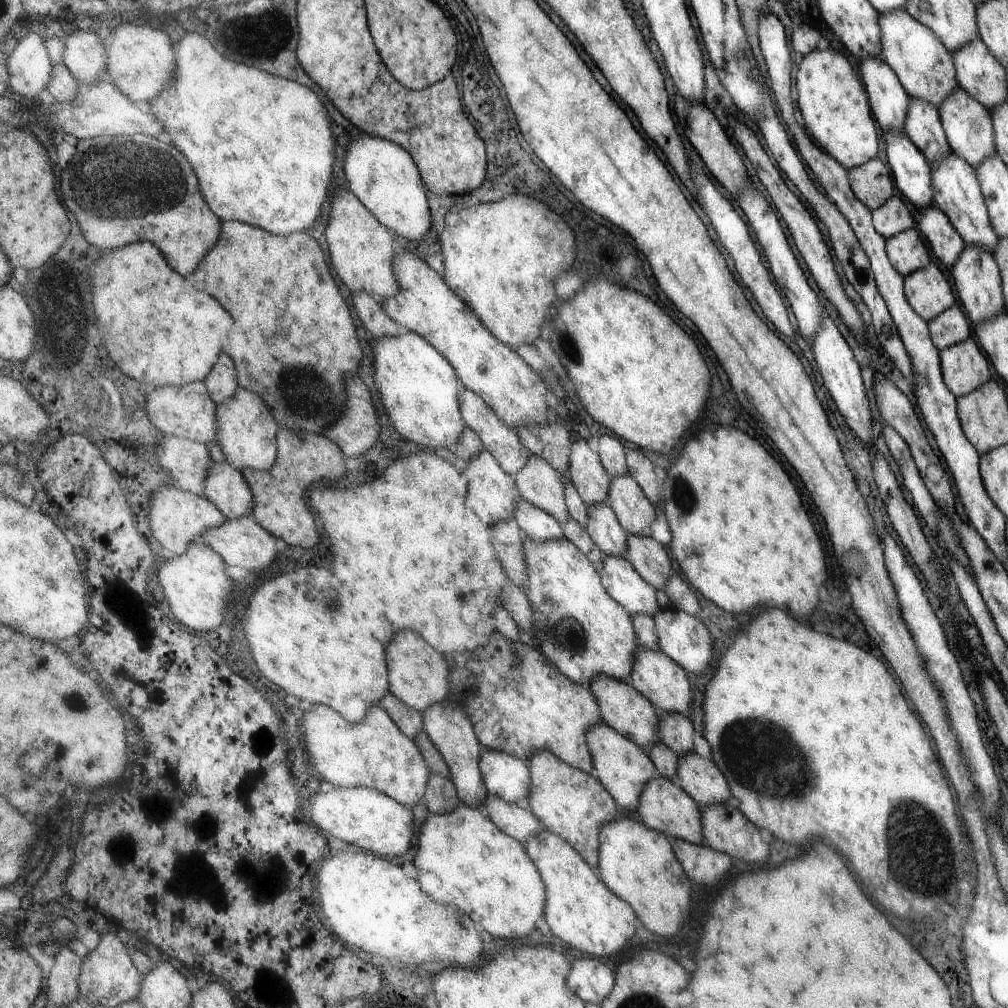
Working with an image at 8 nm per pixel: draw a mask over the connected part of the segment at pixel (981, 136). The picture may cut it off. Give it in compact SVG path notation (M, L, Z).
M961 86L954 89L952 94L948 95L937 109L951 150L953 150L955 155L967 161L967 164L975 168L983 160L997 153L990 110L979 104L979 101L976 101L974 97L966 93Z

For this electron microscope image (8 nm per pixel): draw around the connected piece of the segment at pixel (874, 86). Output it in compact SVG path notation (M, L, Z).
M879 56L859 60L860 77L879 128L884 133L903 132L910 98L894 69Z

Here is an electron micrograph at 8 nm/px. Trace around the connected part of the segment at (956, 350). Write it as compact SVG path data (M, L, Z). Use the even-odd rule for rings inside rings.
M973 338L938 351L946 387L957 397L966 395L989 380L989 364Z

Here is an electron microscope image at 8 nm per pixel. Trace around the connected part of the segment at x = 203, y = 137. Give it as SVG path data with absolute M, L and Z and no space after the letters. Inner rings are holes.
M185 34L175 52L179 60L175 84L147 103L165 132L195 164L203 194L215 214L221 220L241 220L279 236L311 228L329 196L335 162L331 118L319 96L307 86L221 56L201 34Z

